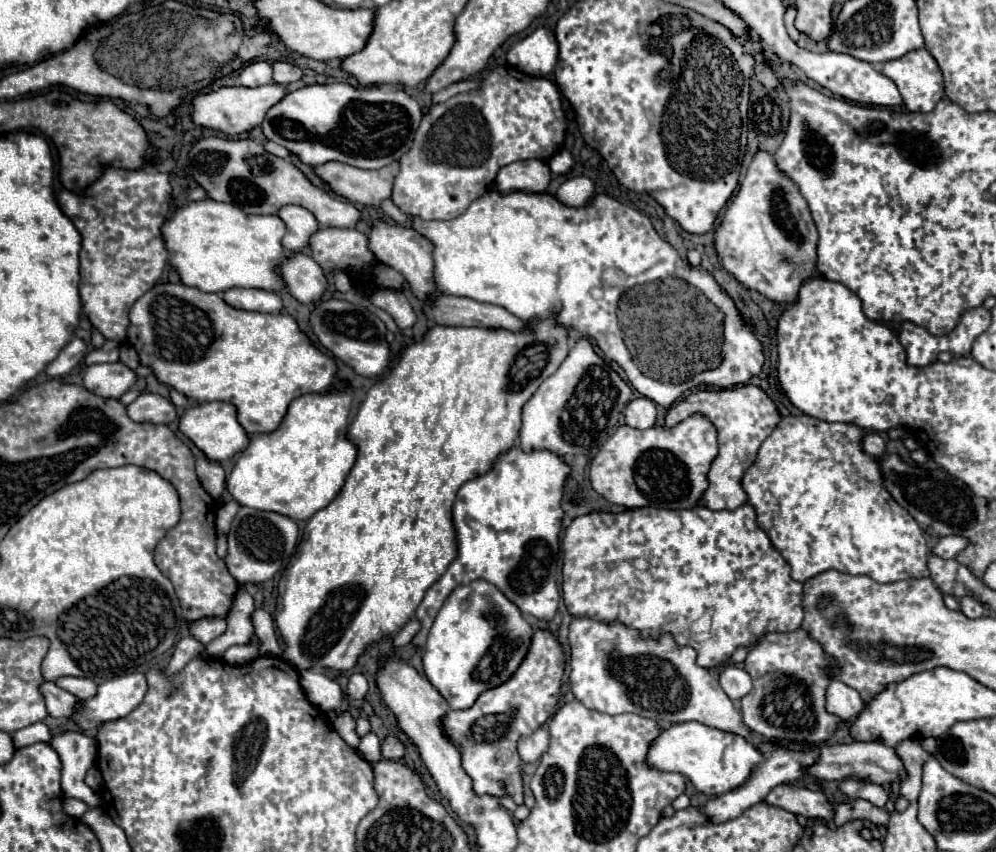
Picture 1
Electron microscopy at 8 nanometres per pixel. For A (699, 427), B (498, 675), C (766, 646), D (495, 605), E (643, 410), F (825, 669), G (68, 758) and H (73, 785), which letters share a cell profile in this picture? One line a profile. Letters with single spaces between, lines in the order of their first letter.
A
B D
C F
E
G H

